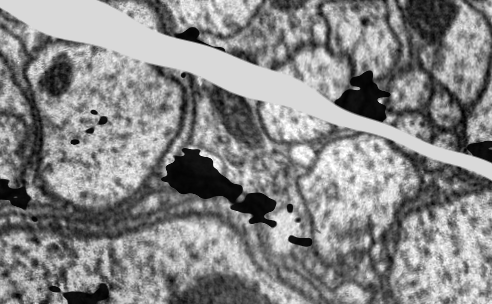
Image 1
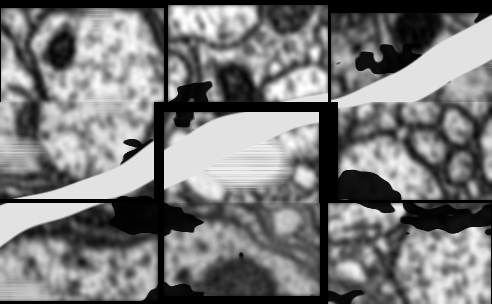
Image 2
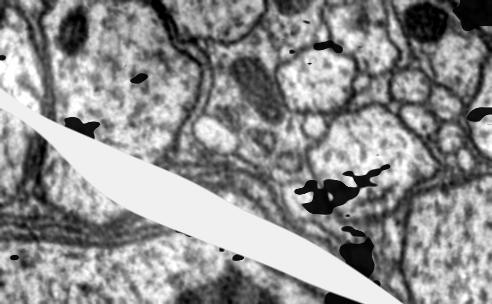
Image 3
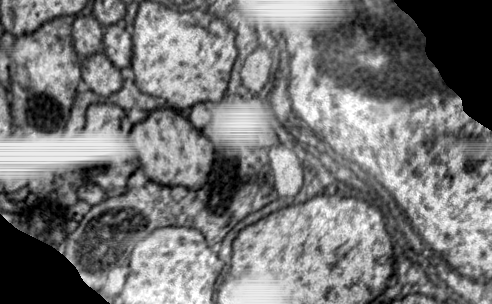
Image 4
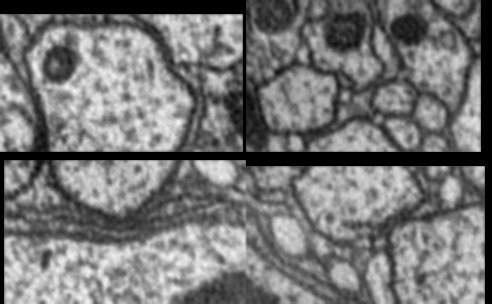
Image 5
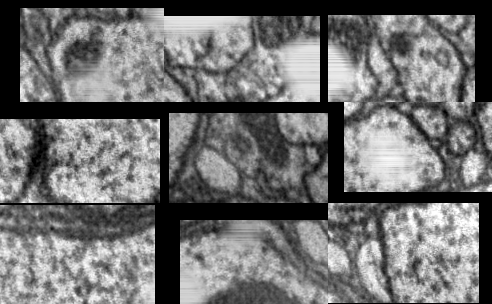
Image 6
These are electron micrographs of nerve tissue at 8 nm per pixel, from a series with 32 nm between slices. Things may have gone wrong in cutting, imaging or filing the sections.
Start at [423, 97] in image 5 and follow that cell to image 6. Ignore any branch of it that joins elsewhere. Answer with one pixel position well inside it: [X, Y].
[457, 102]

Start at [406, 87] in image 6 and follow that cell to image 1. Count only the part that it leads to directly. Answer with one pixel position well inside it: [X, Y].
[455, 43]

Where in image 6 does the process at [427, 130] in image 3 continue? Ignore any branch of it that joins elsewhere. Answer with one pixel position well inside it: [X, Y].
[433, 122]

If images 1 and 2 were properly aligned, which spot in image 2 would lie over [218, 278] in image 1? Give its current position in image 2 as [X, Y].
[224, 262]

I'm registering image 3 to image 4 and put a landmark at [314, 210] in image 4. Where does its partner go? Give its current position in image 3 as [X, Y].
[167, 133]

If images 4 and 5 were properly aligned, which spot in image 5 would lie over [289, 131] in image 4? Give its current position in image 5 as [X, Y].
[231, 201]

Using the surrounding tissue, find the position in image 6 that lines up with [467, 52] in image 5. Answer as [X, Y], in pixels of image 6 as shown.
[461, 67]

